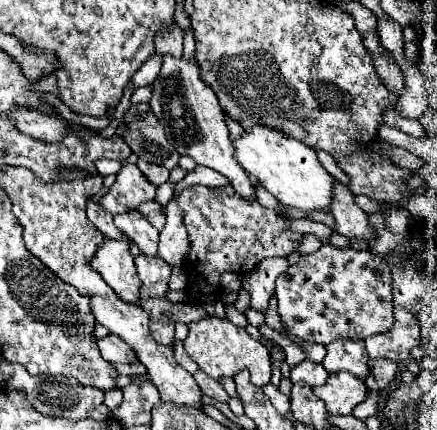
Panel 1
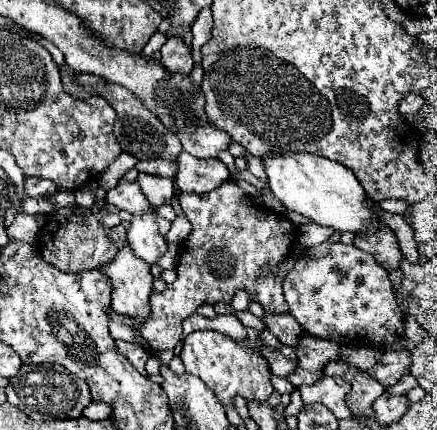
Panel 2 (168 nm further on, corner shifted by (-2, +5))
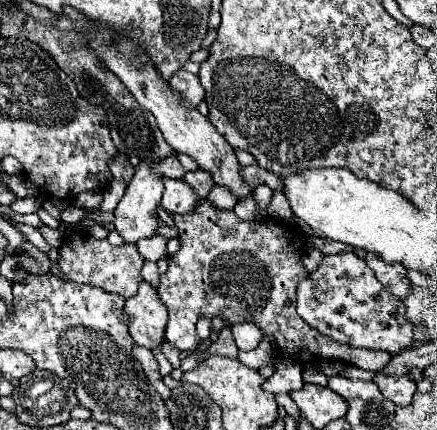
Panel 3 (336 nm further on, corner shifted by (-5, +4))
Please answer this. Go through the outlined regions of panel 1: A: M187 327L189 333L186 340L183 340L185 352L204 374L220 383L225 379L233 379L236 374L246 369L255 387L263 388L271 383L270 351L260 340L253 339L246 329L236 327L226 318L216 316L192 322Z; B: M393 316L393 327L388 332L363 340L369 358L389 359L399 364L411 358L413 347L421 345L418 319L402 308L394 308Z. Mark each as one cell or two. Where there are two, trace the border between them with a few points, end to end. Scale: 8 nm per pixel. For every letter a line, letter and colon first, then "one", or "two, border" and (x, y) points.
A: one
B: one

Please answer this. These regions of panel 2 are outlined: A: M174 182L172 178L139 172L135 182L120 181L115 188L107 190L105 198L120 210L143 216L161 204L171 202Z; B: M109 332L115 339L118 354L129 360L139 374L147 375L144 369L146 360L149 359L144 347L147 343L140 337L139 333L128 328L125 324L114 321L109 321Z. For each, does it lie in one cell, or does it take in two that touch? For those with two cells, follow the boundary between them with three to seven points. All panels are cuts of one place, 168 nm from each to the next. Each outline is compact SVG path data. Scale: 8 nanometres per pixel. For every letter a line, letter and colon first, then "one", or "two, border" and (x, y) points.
A: two, border (134, 182), (143, 195), (153, 208)
B: two, border (115, 339), (133, 341), (143, 346)

